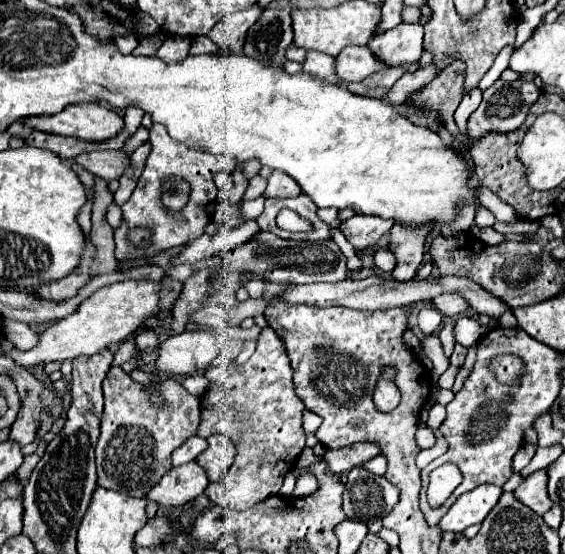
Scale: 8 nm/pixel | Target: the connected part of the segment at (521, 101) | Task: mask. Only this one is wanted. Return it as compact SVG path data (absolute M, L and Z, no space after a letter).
M498 79L490 89L484 91L484 99L482 99L480 107L470 115L470 119L468 119L468 135L472 135L472 139L480 139L486 133L502 133L502 135L506 135L510 131L516 131L524 123L532 103L540 97L540 93L542 91L532 81L510 81L508 83L508 81Z

